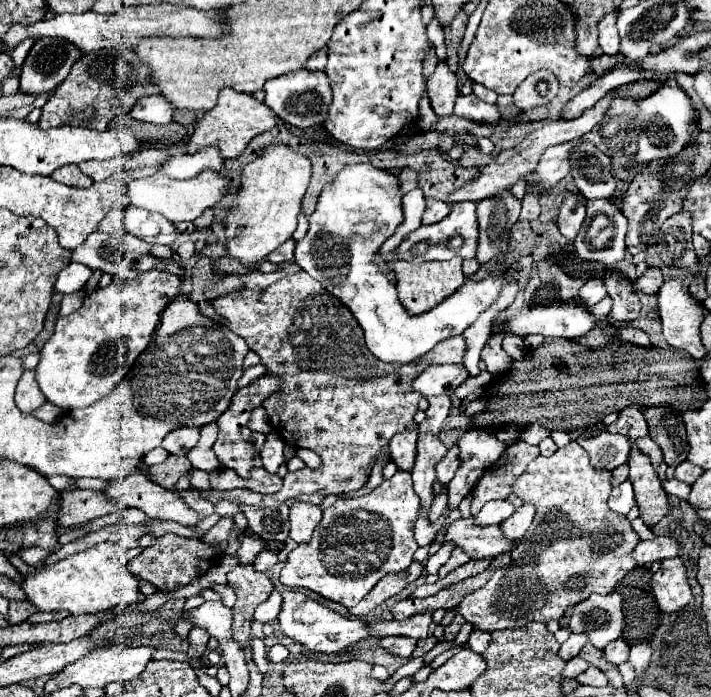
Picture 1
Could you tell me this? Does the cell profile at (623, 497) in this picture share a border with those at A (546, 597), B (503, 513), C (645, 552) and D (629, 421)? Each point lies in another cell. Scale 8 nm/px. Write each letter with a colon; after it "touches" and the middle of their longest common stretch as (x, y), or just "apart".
A: touches (610, 508)
B: apart
C: apart
D: apart

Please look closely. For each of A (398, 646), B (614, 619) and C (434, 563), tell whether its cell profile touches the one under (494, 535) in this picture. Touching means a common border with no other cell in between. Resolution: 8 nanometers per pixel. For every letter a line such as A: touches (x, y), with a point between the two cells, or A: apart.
A: apart
B: apart
C: touches (451, 541)

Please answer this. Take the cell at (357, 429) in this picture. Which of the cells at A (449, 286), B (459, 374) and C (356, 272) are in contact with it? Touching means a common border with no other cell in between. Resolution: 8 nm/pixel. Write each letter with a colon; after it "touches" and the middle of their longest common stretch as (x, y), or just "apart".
A: apart
B: touches (417, 376)
C: touches (363, 331)

